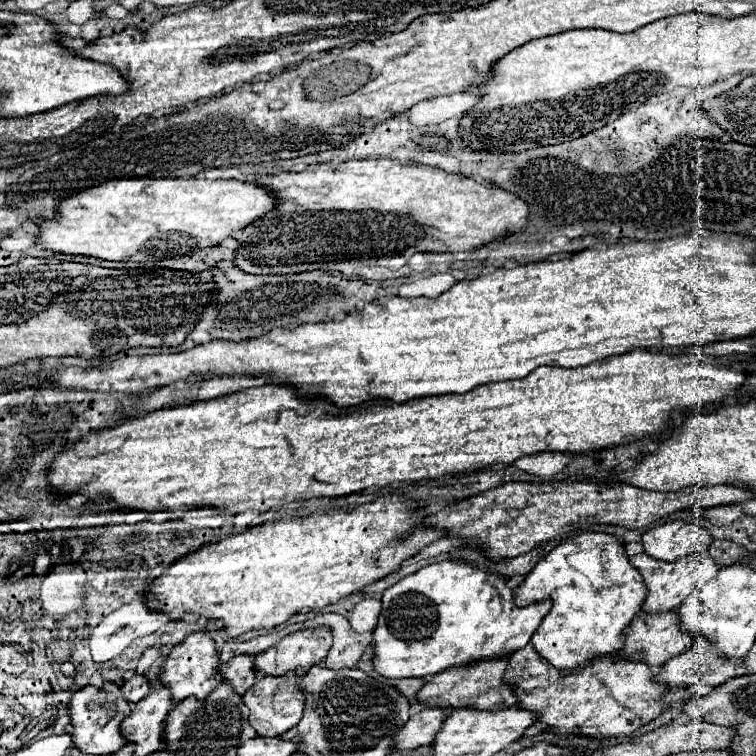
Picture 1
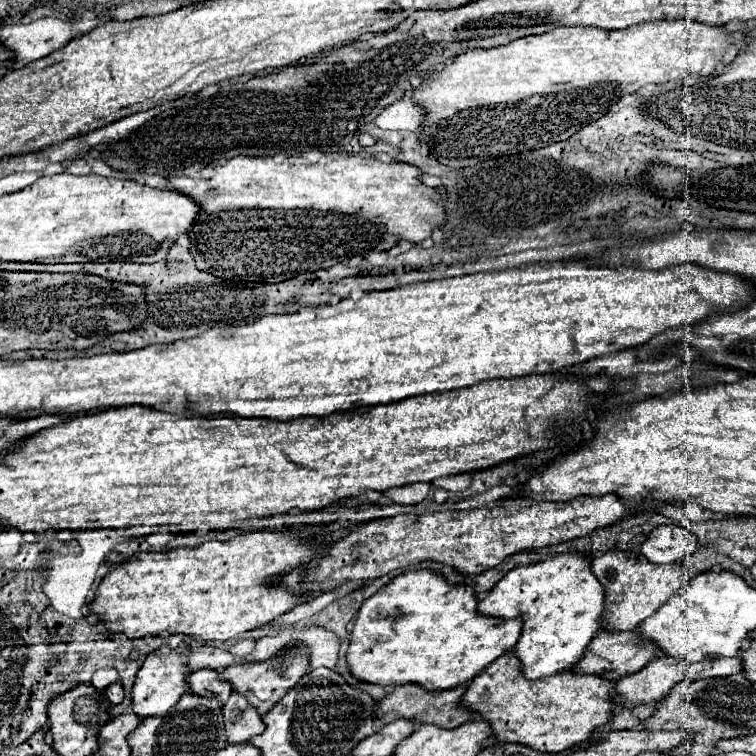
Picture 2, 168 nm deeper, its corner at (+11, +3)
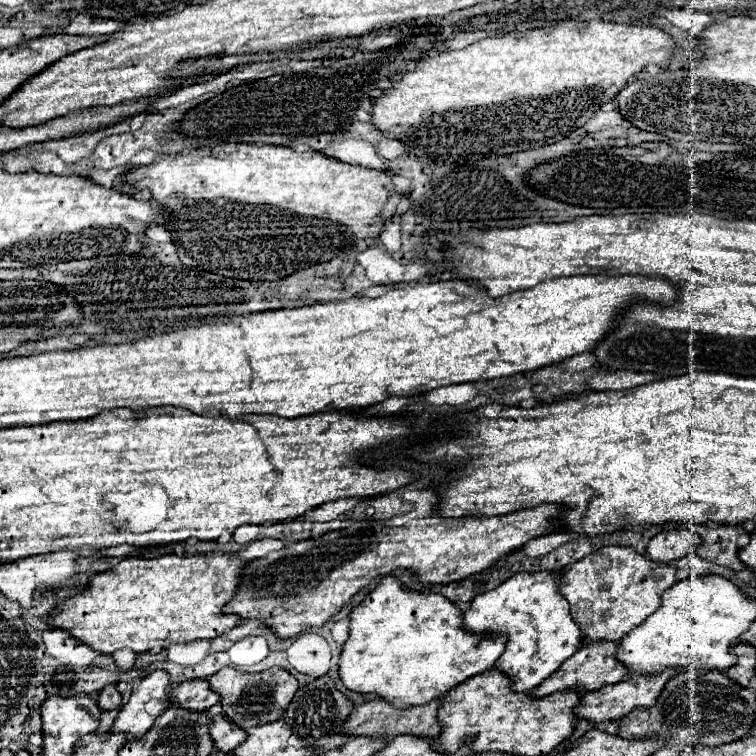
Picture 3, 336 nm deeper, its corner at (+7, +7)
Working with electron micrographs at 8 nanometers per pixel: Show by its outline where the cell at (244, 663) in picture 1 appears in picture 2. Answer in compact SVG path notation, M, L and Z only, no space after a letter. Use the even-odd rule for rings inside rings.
M196 670L188 674L188 684L190 684L190 694L194 696L214 696L218 702L224 704L228 700L232 688L218 680L216 670Z

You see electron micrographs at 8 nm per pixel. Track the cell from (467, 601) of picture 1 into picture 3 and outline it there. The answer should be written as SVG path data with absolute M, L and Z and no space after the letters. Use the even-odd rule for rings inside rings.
M386 576L380 580L380 584L364 598L364 602L360 602L352 614L350 614L350 636L344 644L344 650L342 650L342 656L340 656L340 678L342 682L346 684L346 688L350 690L356 690L356 692L362 692L362 694L378 694L380 698L392 702L394 706L398 708L408 708L408 706L416 706L416 704L428 704L430 700L434 698L442 698L444 694L448 694L452 688L456 688L458 684L462 684L464 680L492 668L496 664L496 660L502 656L504 648L506 648L506 638L504 634L474 634L470 630L466 630L462 626L462 618L464 618L464 612L454 604L450 602L446 596L442 594L434 594L434 592L416 592L416 590L410 590L406 588L396 576Z

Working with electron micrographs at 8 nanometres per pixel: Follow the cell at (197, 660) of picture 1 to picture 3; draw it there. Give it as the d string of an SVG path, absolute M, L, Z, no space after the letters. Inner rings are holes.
M154 670L144 676L132 690L128 702L120 710L112 732L126 732L130 738L138 738L146 734L156 718L170 706L168 700L172 684L168 682L168 674Z

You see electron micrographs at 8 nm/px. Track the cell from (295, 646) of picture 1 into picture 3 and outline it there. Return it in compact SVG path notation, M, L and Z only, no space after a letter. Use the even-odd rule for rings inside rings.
M278 666L268 668L264 672L254 672L254 674L238 672L234 668L222 668L214 676L210 676L208 682L210 682L210 688L222 696L220 704L224 706L224 714L244 730L256 724L278 720L298 690L298 680L288 670Z

